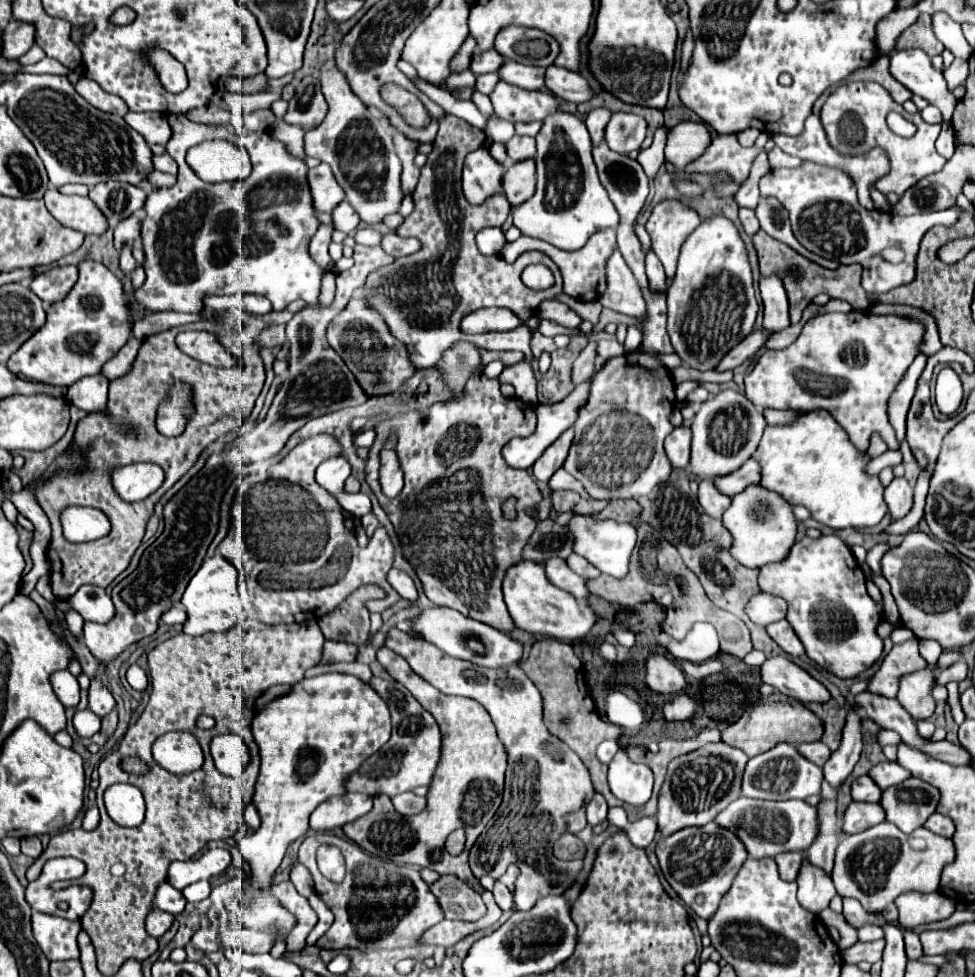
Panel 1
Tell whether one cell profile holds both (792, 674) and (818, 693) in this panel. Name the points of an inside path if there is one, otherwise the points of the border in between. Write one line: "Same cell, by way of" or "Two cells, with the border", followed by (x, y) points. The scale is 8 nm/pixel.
Same cell, by way of (809, 695)

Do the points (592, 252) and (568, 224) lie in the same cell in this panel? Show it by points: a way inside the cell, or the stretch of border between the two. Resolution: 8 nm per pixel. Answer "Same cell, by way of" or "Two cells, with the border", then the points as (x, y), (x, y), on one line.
Two cells, with the border (522, 236), (546, 241), (563, 251), (578, 251), (587, 244), (590, 237), (597, 231), (606, 228), (616, 230)

